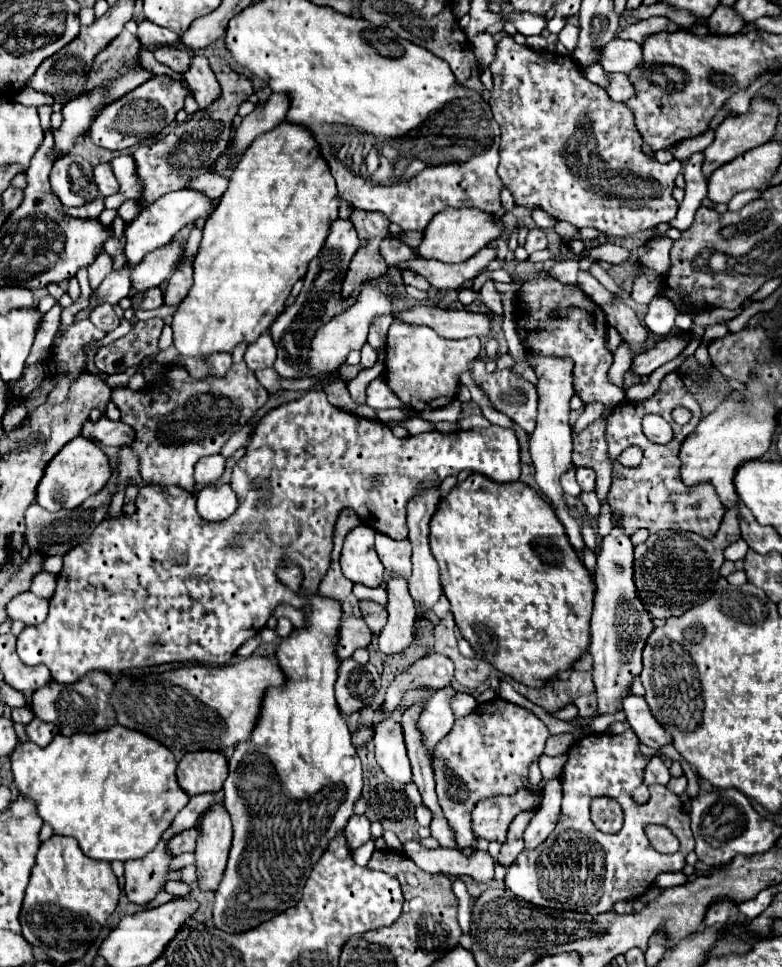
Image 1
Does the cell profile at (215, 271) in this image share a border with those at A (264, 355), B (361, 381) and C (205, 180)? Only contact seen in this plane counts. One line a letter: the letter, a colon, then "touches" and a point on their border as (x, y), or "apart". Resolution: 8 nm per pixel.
A: touches (258, 337)
B: apart
C: touches (225, 188)

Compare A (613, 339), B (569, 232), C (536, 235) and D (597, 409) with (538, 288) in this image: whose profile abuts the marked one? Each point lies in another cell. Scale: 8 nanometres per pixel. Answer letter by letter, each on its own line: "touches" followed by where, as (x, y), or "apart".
A: touches (605, 341)
B: apart
C: apart
D: touches (597, 401)

